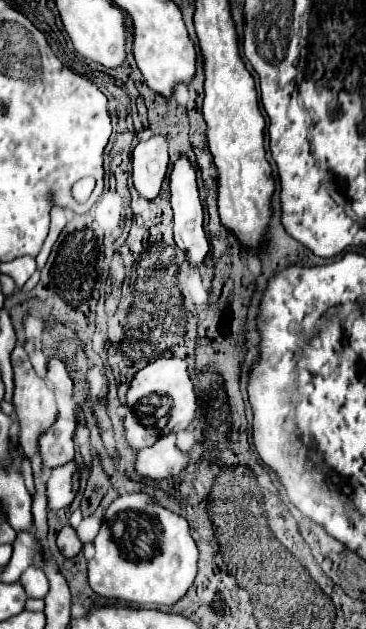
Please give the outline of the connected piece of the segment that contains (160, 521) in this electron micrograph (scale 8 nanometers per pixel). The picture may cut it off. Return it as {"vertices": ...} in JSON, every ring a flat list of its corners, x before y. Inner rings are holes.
{"vertices":[[145,493,117,497,93,541,95,557,89,561,89,585,107,599,145,605,173,605,187,593,195,575,199,551,185,517,161,507]]}

